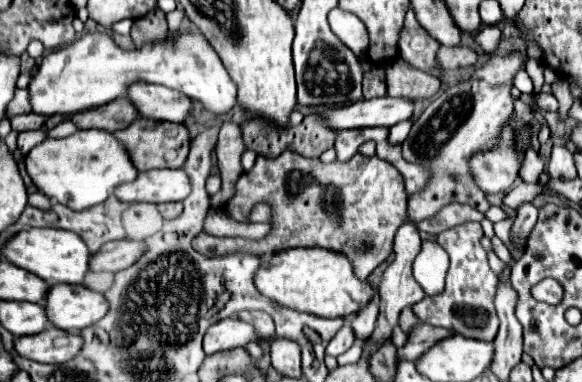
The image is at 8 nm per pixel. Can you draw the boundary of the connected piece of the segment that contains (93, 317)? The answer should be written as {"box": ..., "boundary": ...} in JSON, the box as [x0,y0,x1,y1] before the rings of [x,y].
{"box":[46,284,108,332],"boundary":[[[54,284],[48,288],[46,312],[52,326],[68,332],[78,332],[92,326],[108,312],[108,302],[102,294],[86,286]]]}

